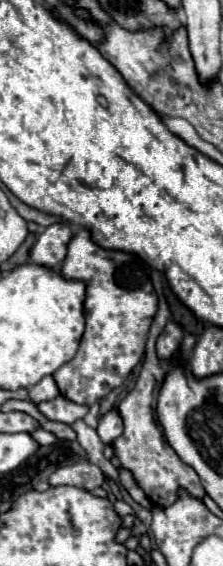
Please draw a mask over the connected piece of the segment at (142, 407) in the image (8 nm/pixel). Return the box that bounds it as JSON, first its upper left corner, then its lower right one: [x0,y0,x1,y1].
[113,309,205,507]

